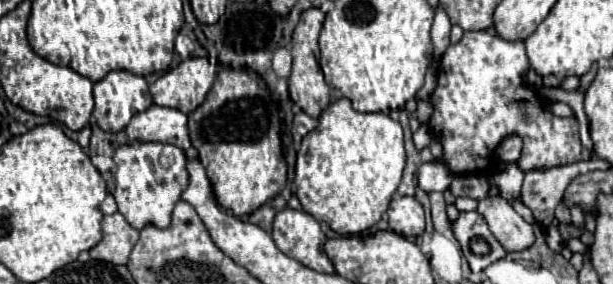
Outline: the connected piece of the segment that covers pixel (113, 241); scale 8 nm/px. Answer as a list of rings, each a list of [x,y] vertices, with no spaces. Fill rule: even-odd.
[[[120,212],[104,216],[102,240],[90,250],[90,258],[110,264],[126,264],[138,240],[138,230],[132,228]]]

